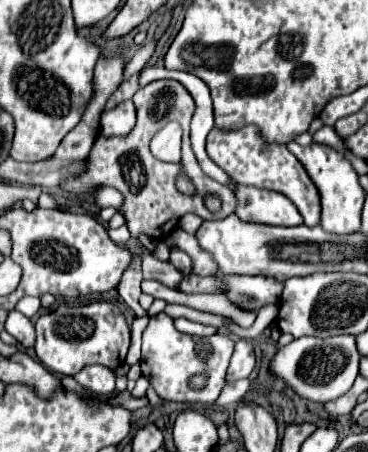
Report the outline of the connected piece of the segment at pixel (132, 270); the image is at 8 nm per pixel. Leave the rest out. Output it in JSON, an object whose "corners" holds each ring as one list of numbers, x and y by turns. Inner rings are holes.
{"corners":[[132,255,132,261,130,265,126,267,120,283,118,283,118,293,120,297,132,307,132,311,136,313,136,317,142,317,142,315,148,315,140,303,138,303,138,297,141,296,141,282,143,280,141,270,142,255]]}

